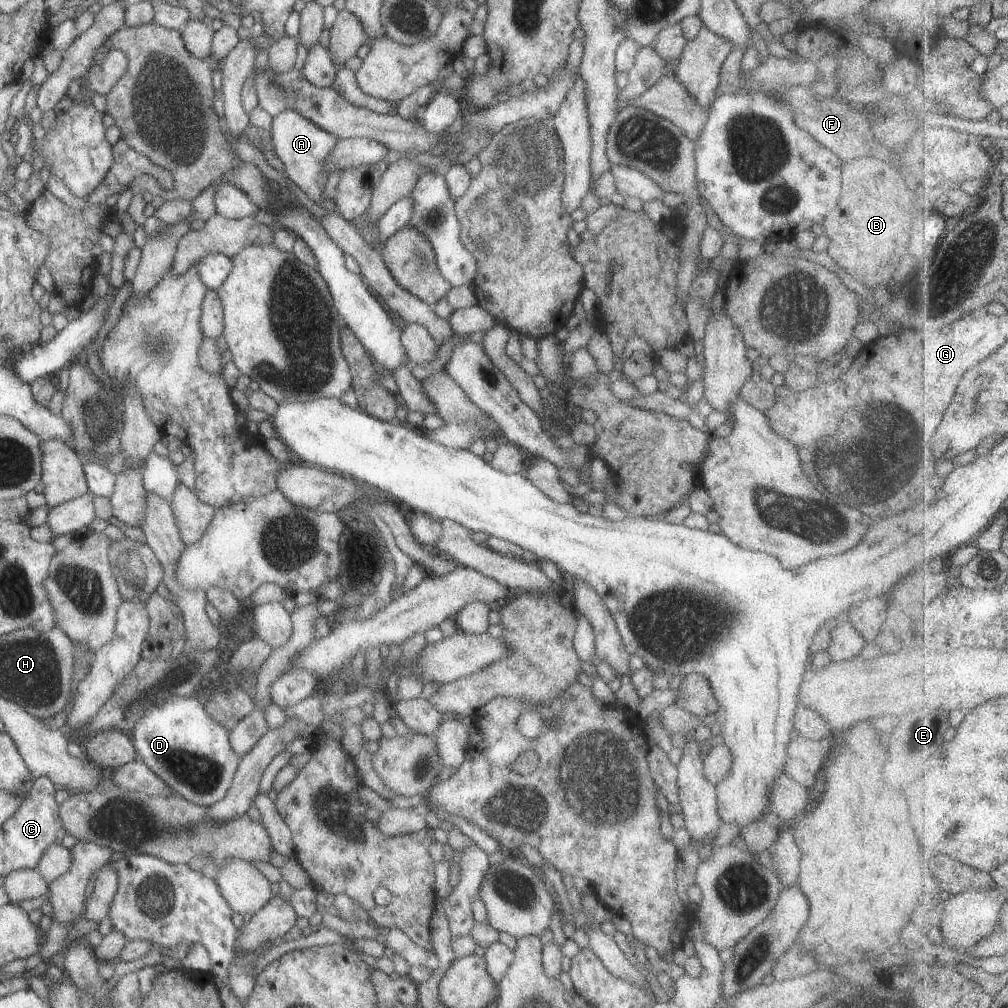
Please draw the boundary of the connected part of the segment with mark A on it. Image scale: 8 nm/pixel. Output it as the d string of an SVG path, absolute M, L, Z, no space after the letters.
M288 110L272 117L269 142L273 154L284 167L284 178L293 182L310 201L323 202L326 199L323 195L323 188L329 175L323 170L323 164L325 164L325 158L330 156L338 139L333 134L320 130L309 120L301 118L297 112Z

